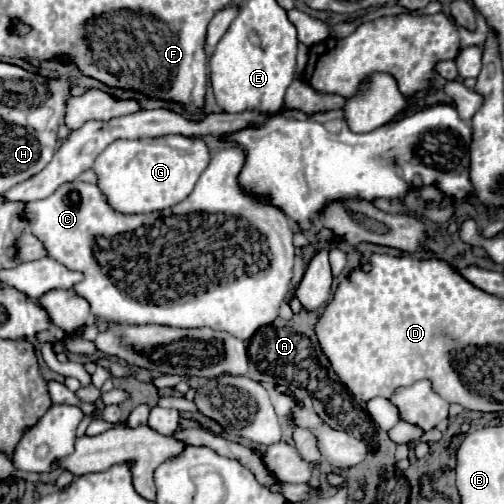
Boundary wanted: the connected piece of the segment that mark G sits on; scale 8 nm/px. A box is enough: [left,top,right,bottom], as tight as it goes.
[94,136,210,212]

